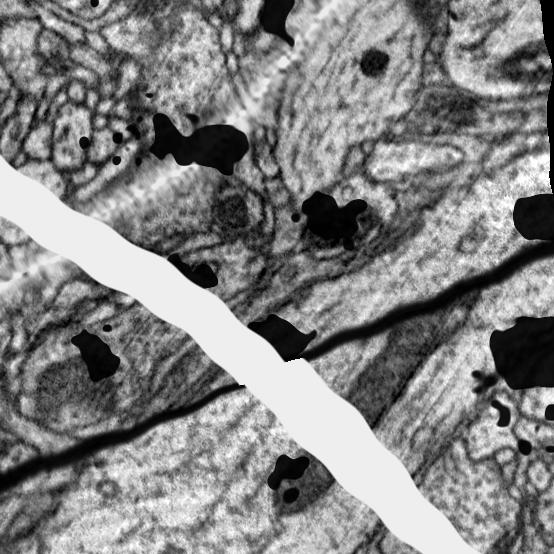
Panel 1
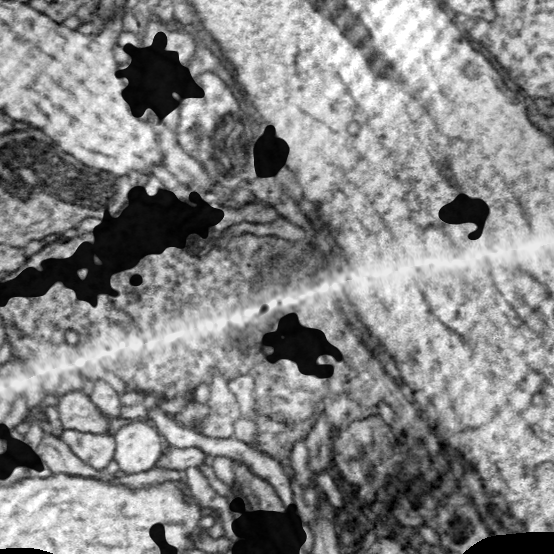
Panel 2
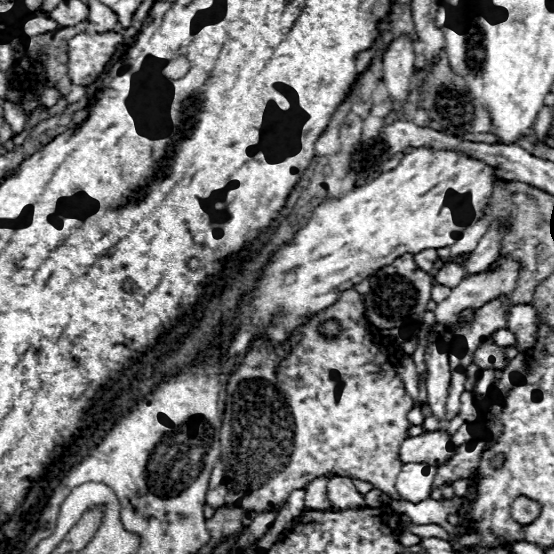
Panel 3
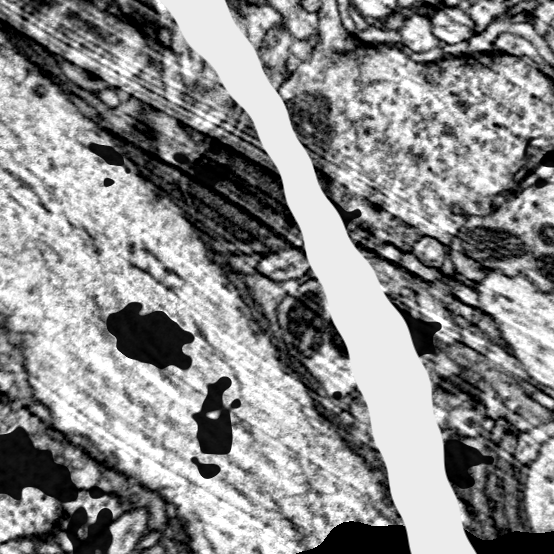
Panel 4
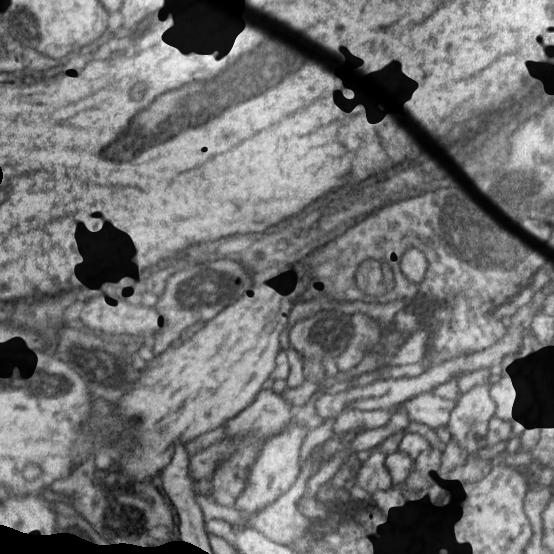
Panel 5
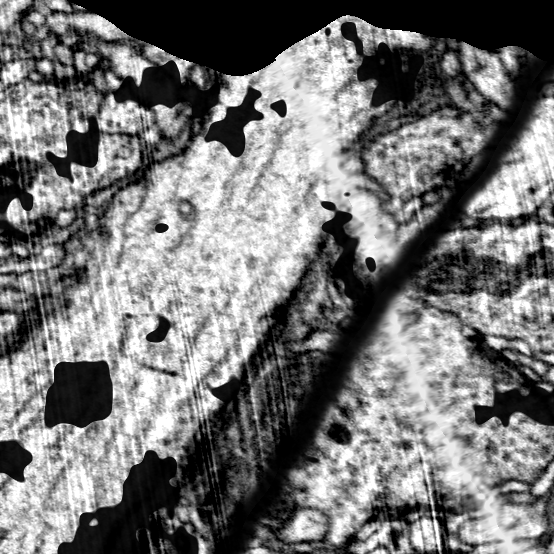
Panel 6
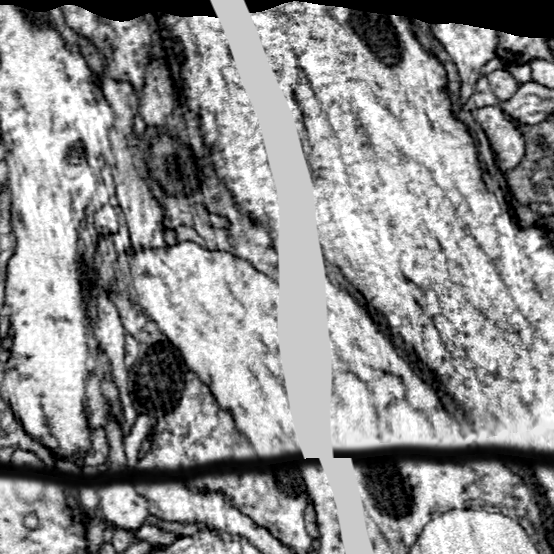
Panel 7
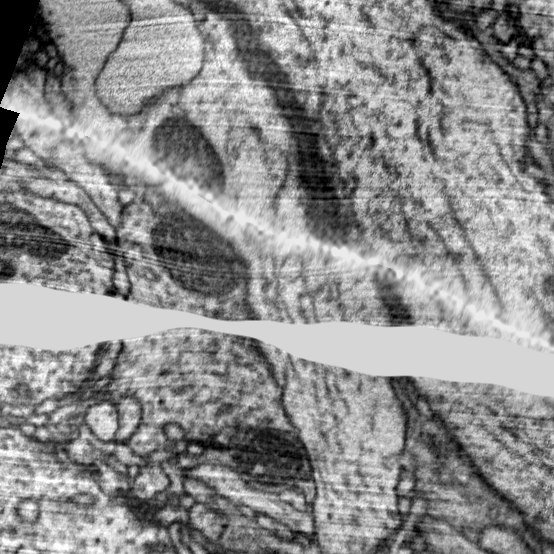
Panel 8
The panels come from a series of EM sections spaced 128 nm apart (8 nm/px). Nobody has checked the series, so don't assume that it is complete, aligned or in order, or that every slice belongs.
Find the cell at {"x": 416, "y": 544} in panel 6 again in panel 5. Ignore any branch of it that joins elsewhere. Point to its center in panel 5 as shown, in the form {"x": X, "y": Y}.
{"x": 426, "y": 408}

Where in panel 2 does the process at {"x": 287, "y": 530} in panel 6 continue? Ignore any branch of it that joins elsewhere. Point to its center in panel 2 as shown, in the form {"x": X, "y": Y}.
{"x": 264, "y": 503}

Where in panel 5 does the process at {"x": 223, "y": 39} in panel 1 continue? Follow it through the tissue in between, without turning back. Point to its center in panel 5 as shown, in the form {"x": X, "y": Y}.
{"x": 316, "y": 438}

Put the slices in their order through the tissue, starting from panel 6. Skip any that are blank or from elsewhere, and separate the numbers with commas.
6, 4, 2, 1, 5, 3, 8, 7

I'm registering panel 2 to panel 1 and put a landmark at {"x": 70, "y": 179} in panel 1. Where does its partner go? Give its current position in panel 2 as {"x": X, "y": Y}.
{"x": 132, "y": 417}

